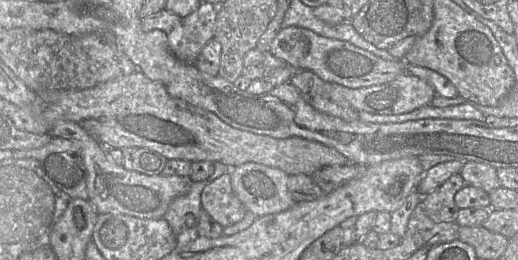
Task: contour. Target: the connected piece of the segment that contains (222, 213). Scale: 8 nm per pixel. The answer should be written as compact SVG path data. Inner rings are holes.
M225 173L208 183L201 193L204 209L223 228L241 221L247 210L231 185L230 173Z

